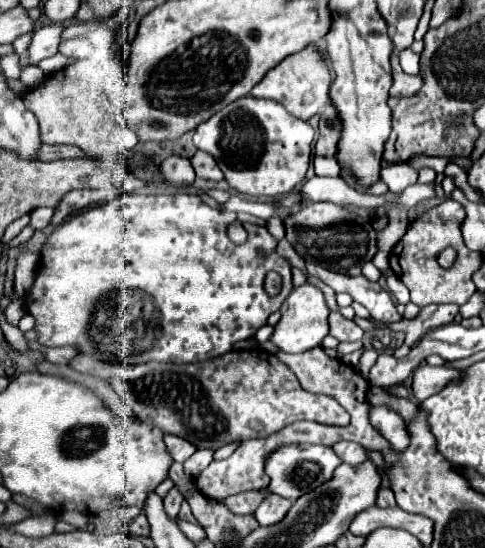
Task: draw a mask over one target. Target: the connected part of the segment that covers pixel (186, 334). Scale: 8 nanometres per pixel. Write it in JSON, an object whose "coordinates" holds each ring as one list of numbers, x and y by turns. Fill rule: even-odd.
{"coordinates":[[184,192,148,194,148,196,146,194,124,194,124,196,120,196,108,204,90,208,82,214,68,218,62,226,58,226,48,236,46,244,42,246,40,270,36,274,32,290,28,292,28,296,24,300,26,310,36,320,38,342,44,346,76,346,84,354,94,354,96,358,102,358,108,362,122,362,122,364,138,364,138,362,150,362,150,360,186,364,186,362,204,362,204,360,210,360,210,358,216,358,216,356,230,352,236,342,252,338,256,334,256,330,266,324,268,316,272,312,280,310,282,302,292,292,290,264,288,264,288,260,284,260,282,256,276,254,278,240,274,240,270,236,266,226,256,226,256,224,244,222,244,228,248,232,248,240,244,244,234,244,226,234,226,228,232,222,236,222,234,212,214,210,208,204,204,204,198,196,190,196],[268,270,278,272,282,276,282,292,276,298,268,298,264,292,264,276,268,274]]}

